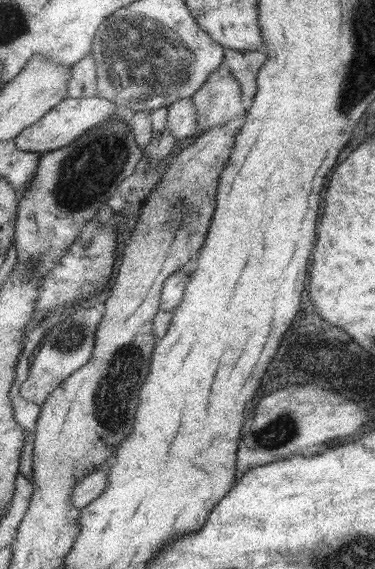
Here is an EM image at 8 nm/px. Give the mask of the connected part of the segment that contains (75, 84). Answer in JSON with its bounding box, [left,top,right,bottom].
[66,53,97,98]

